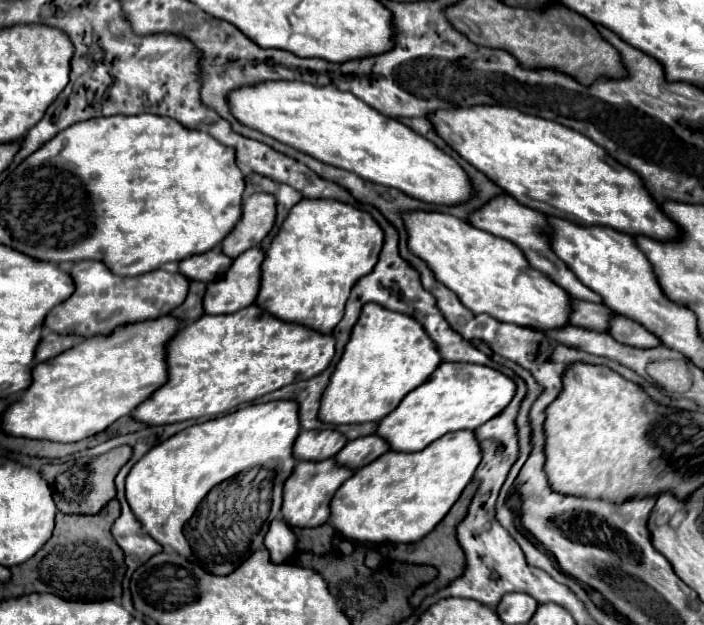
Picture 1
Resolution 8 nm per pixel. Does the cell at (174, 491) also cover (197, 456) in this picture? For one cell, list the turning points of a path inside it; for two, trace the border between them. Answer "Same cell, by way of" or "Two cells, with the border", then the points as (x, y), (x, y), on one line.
Same cell, by way of (184, 468)

